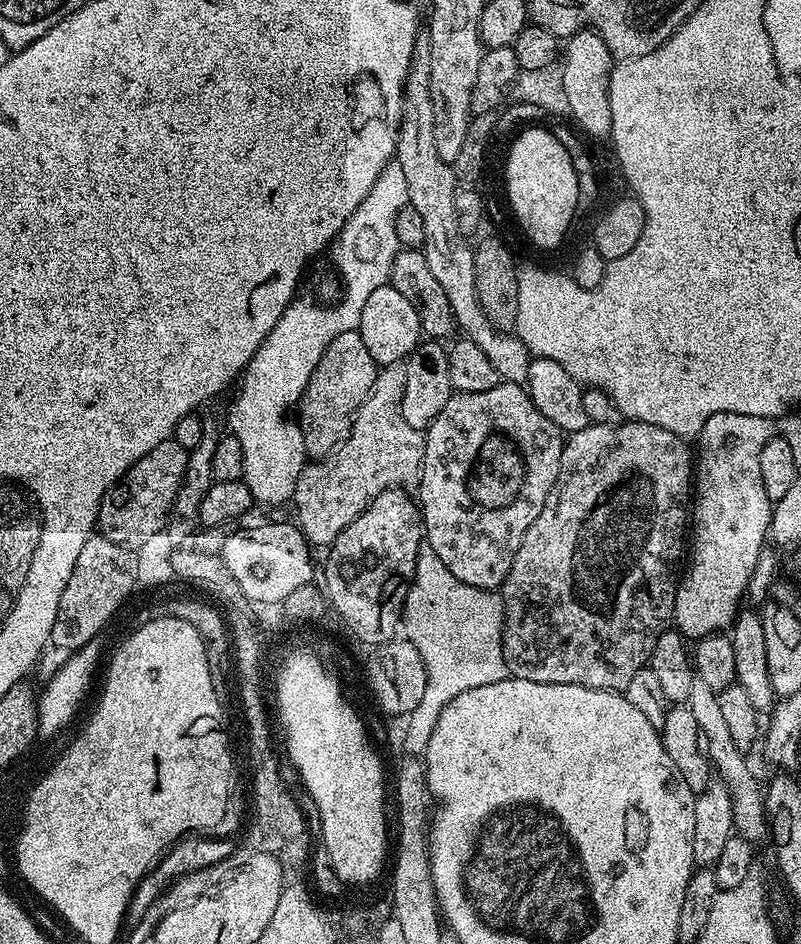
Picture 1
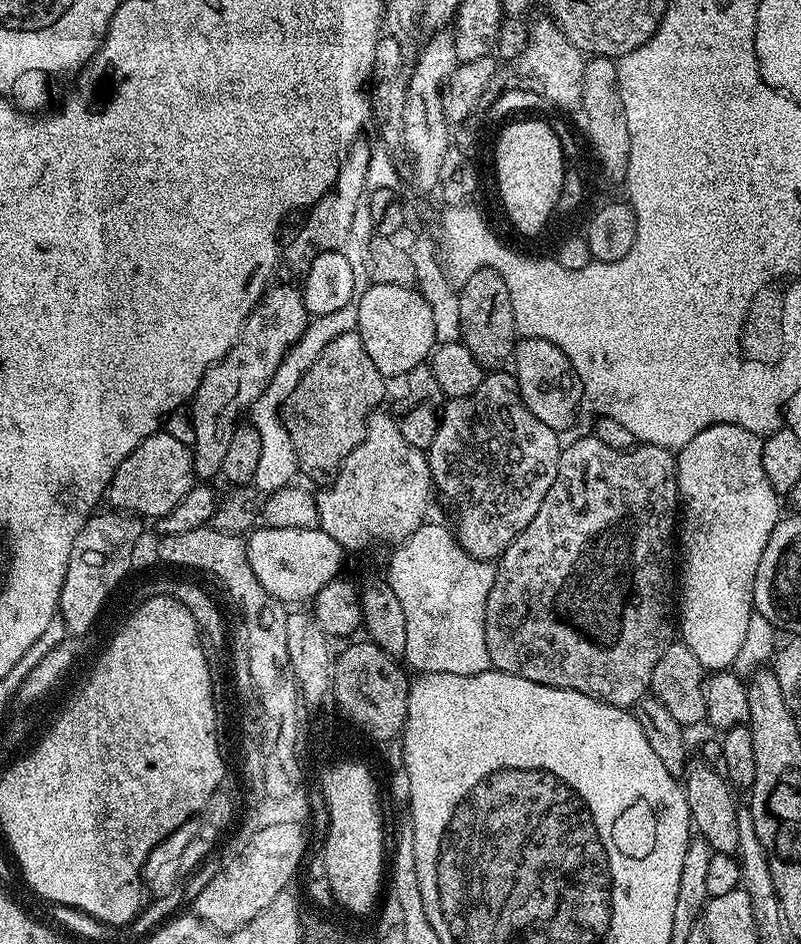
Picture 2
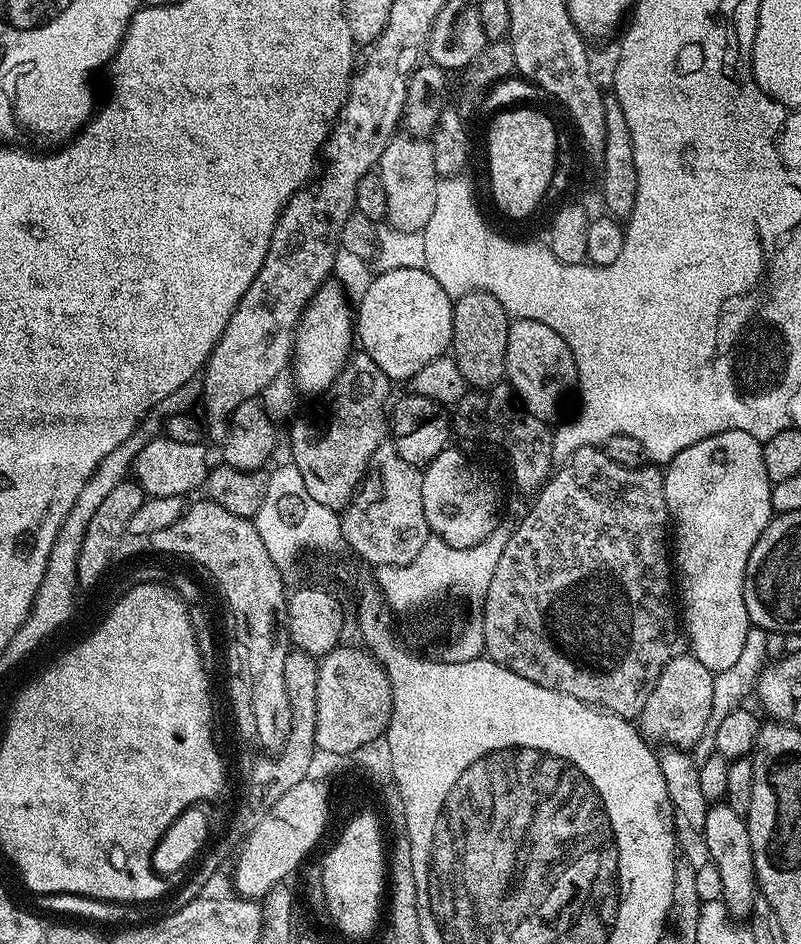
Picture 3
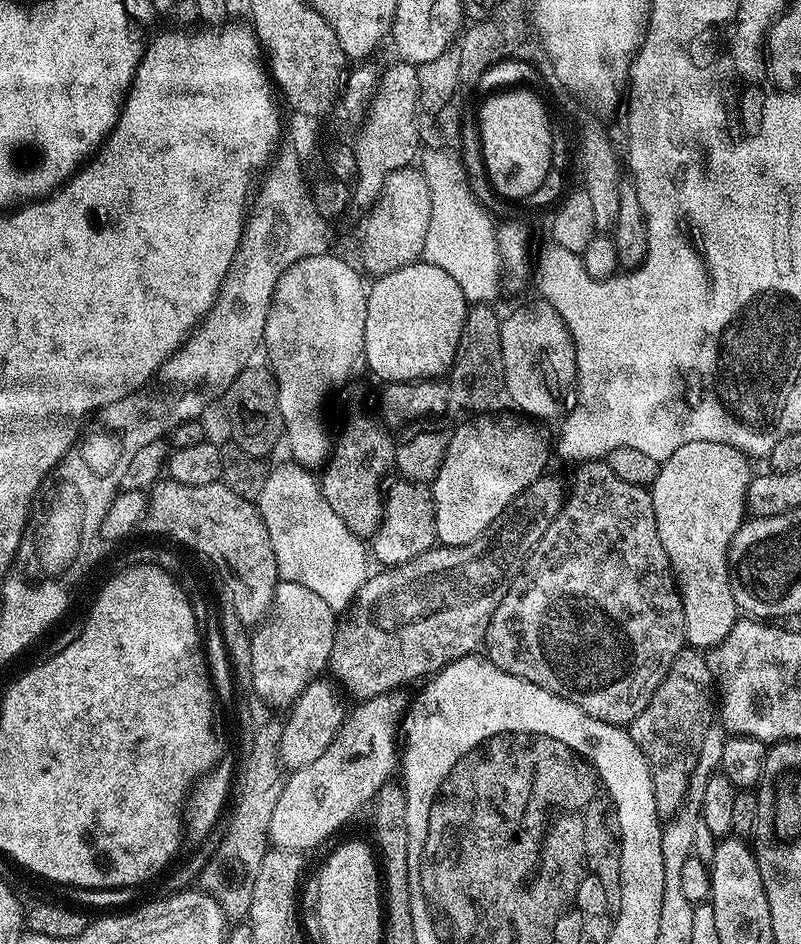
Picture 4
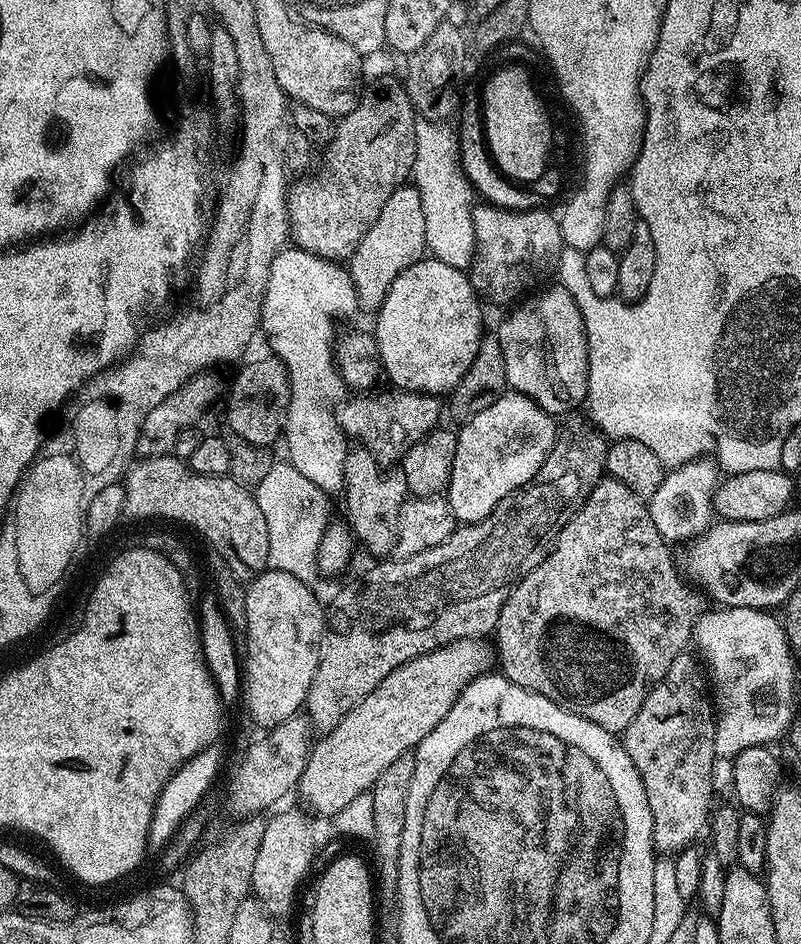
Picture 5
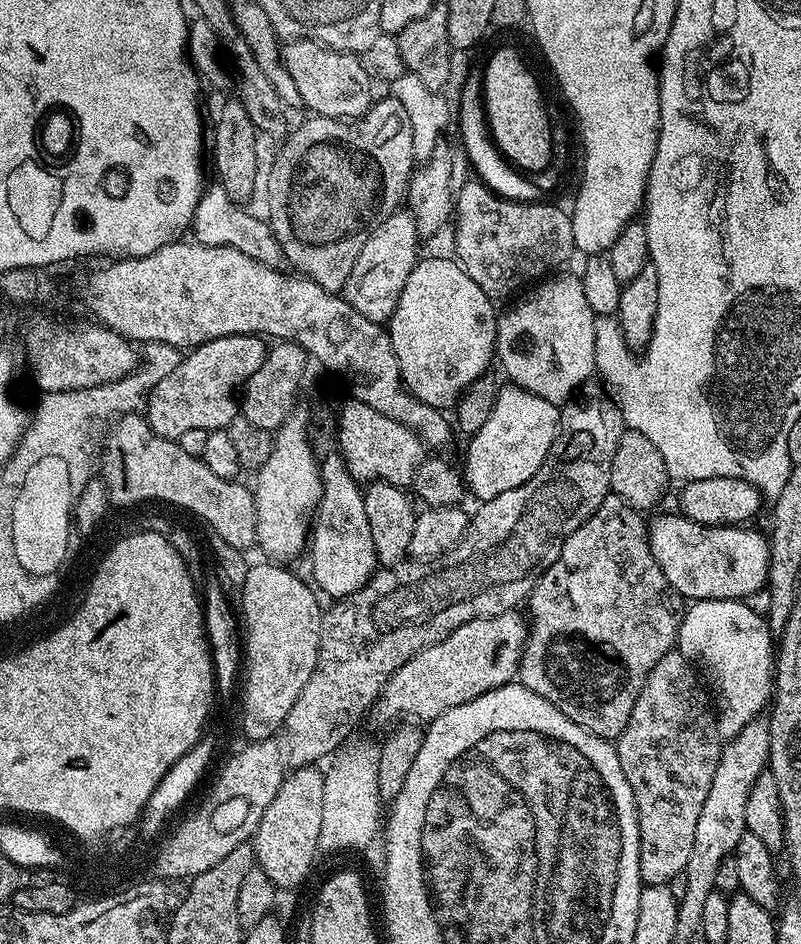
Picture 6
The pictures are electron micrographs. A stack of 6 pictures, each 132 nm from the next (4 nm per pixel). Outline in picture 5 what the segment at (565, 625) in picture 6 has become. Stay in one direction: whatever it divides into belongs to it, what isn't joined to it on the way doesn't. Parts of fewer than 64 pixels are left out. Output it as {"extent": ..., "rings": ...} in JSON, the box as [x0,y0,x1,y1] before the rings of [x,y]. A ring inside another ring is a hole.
{"extent":[494,478,694,734],"rings":[[[601,478],[600,481],[594,486],[594,490],[586,498],[584,505],[578,509],[574,514],[574,518],[570,518],[570,522],[566,522],[566,526],[556,535],[556,539],[549,551],[545,560],[540,563],[537,568],[530,570],[530,574],[526,574],[513,588],[511,594],[506,598],[506,602],[502,606],[502,610],[498,614],[498,622],[496,623],[496,630],[494,633],[494,641],[496,640],[496,652],[494,648],[494,656],[500,659],[499,671],[505,676],[511,684],[522,686],[531,692],[537,692],[539,696],[550,698],[550,702],[554,702],[558,706],[562,706],[568,712],[578,714],[582,718],[586,718],[590,722],[594,722],[598,726],[602,726],[602,730],[611,732],[613,734],[623,734],[624,731],[630,726],[630,722],[634,722],[634,714],[638,714],[638,710],[642,706],[645,696],[648,695],[648,689],[656,684],[666,674],[666,670],[670,670],[670,666],[674,662],[674,658],[678,658],[685,651],[684,648],[694,636],[694,615],[692,616],[692,600],[688,597],[688,588],[684,585],[684,580],[680,577],[680,572],[676,569],[676,564],[672,561],[672,552],[670,549],[669,541],[664,539],[662,534],[658,534],[658,526],[654,526],[654,518],[650,518],[650,508],[646,500],[630,490],[629,486],[624,485],[622,482],[613,478]]]}

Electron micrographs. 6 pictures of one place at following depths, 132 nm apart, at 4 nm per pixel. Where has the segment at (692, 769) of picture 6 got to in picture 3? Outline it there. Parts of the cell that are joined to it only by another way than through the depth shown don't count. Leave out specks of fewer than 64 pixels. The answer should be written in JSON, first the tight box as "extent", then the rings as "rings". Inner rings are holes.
{"extent":[638,655,713,750],"rings":[[[673,655],[666,662],[662,674],[658,674],[658,682],[654,682],[650,698],[646,698],[646,706],[638,717],[639,731],[649,741],[664,740],[660,742],[673,748],[690,750],[708,729],[713,702],[713,672],[706,670],[706,666],[702,666],[702,662],[698,662],[694,655]]]}

